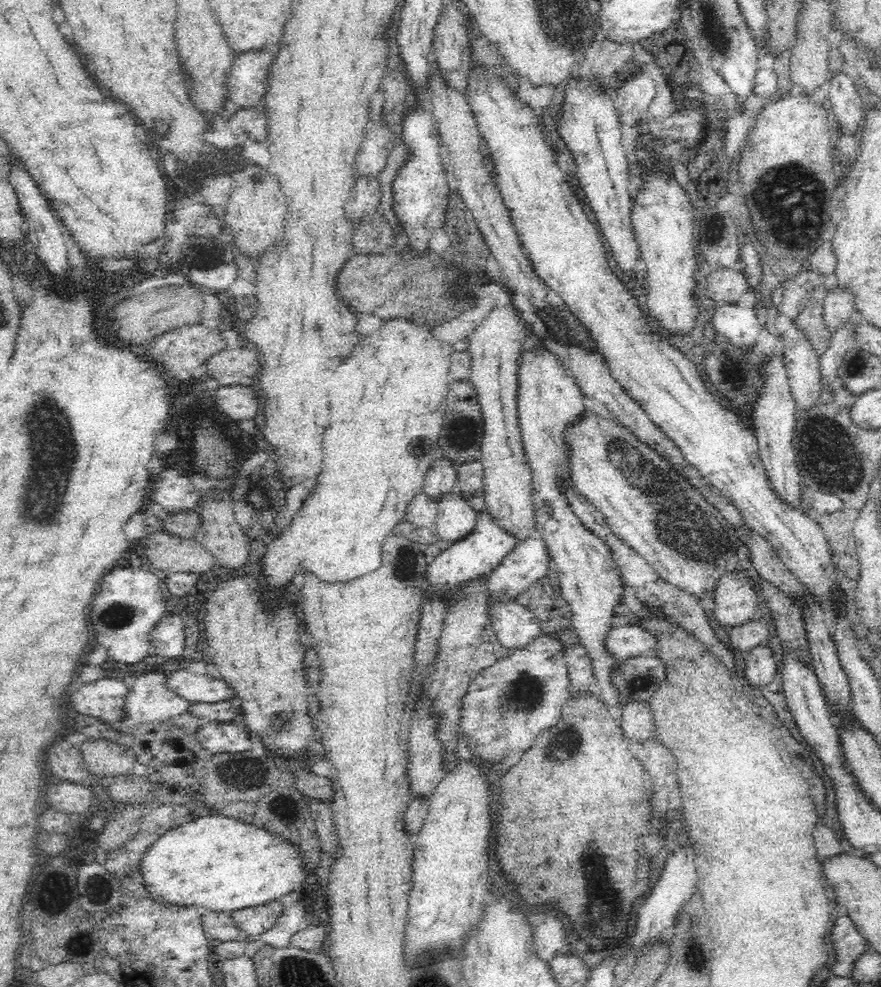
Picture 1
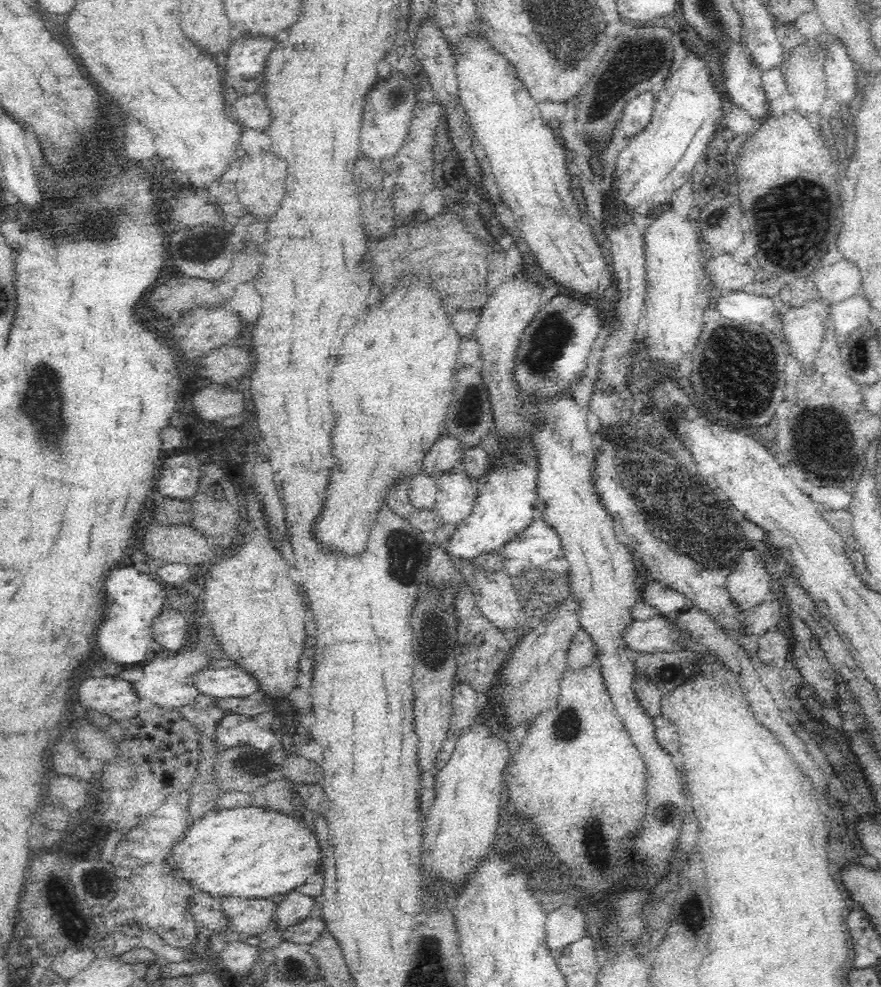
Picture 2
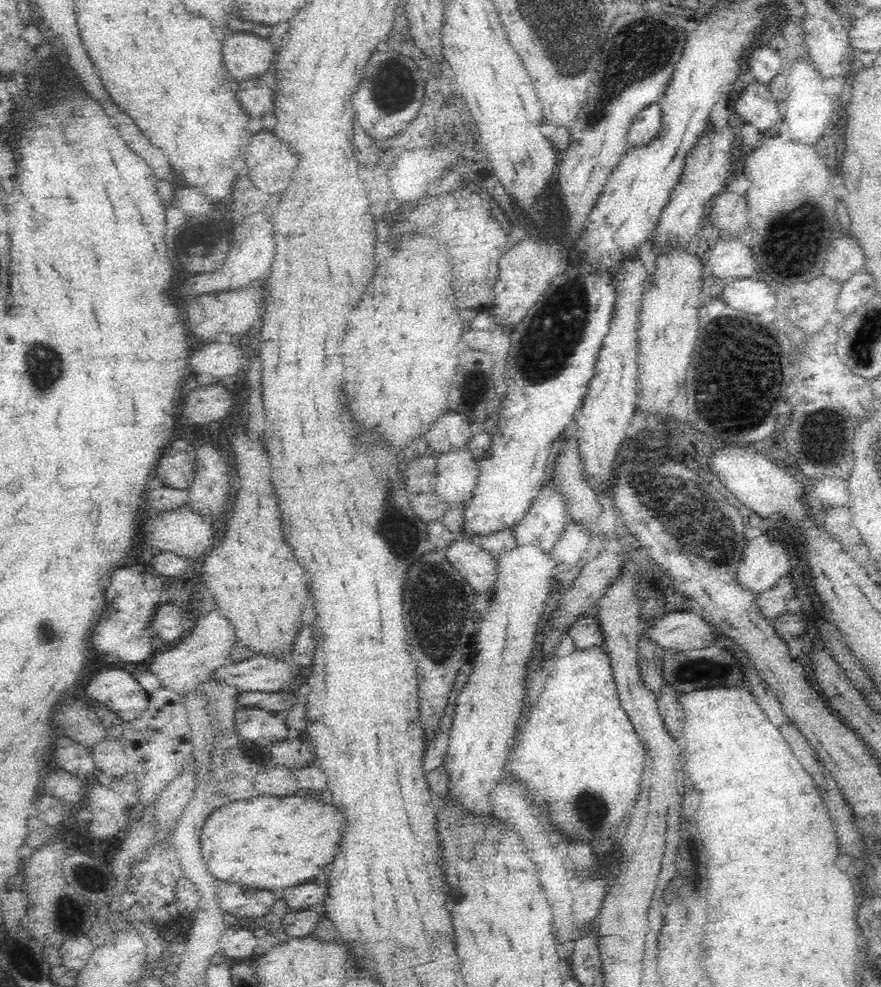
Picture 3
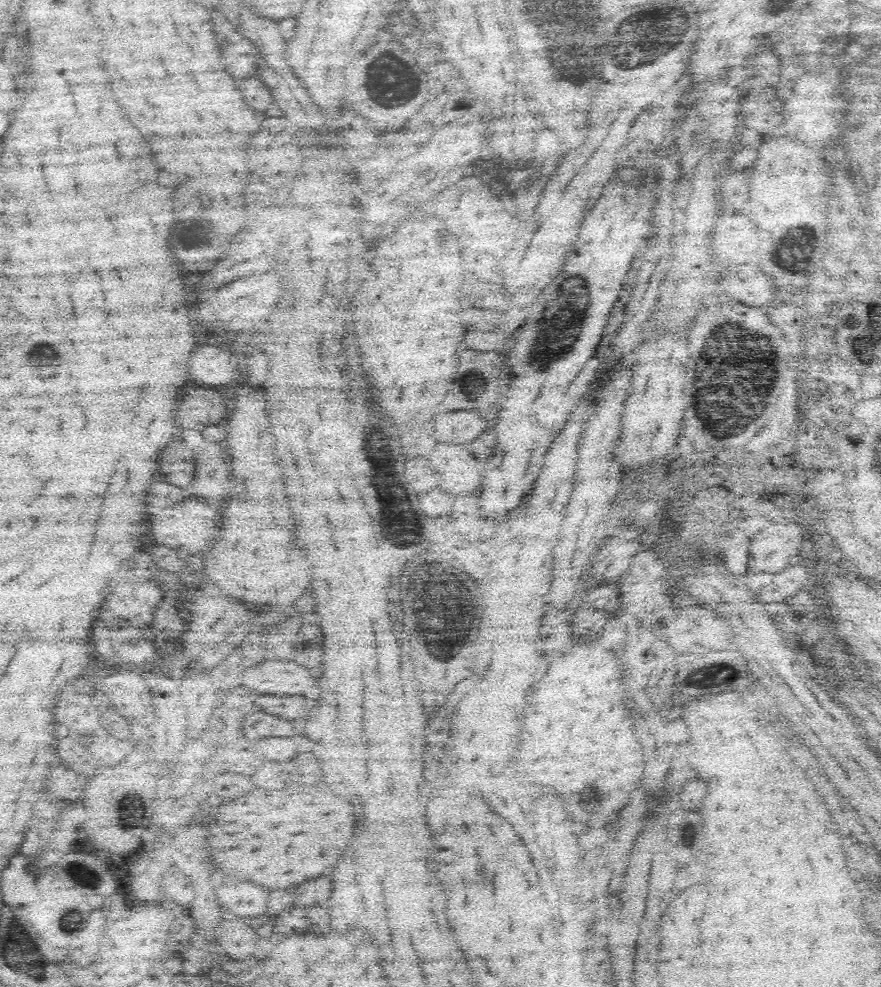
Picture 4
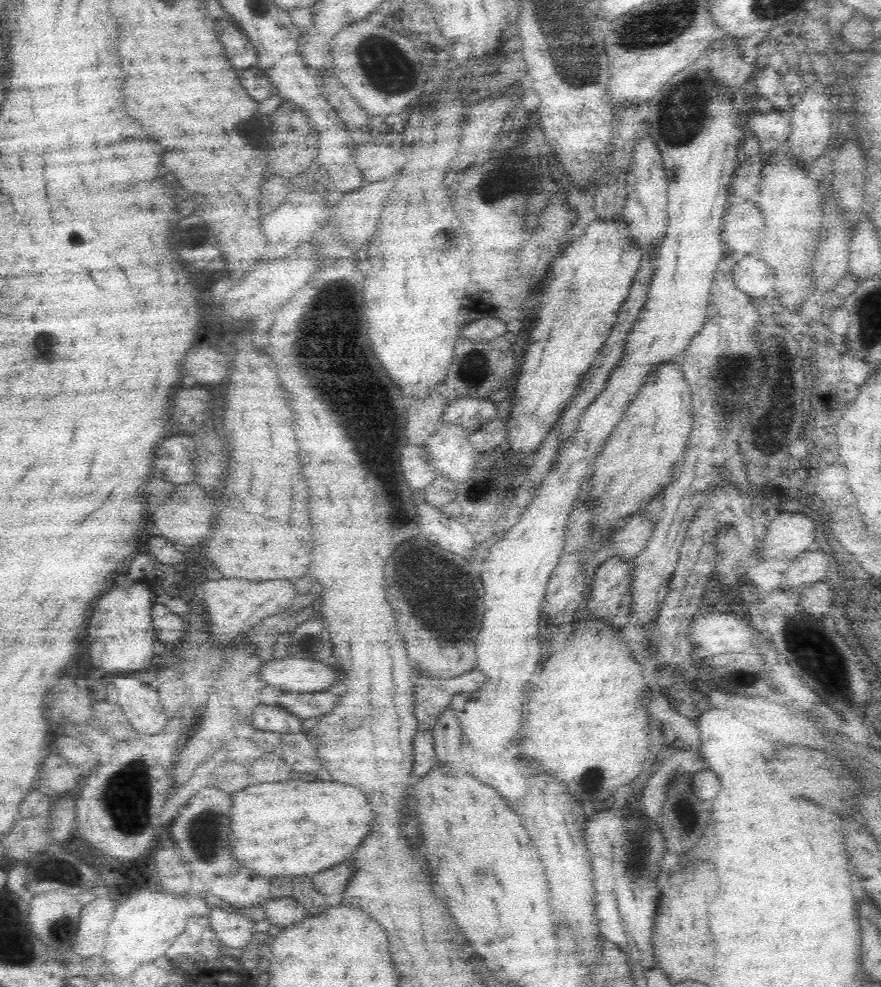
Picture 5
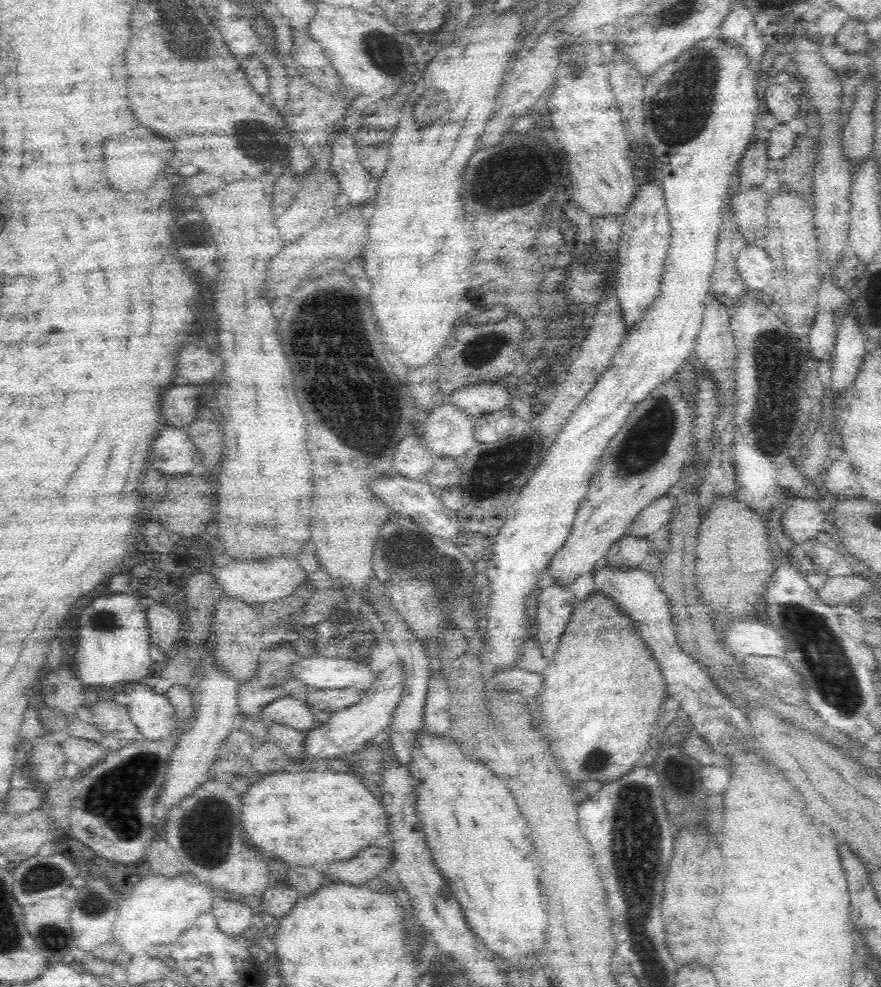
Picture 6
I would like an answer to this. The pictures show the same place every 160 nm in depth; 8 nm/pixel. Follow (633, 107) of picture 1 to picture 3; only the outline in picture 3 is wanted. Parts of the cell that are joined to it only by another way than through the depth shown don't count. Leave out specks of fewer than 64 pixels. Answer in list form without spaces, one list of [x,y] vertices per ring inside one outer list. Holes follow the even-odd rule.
[[[659,103],[652,104],[634,118],[628,132],[629,149],[642,149],[648,146],[662,128],[662,107]]]

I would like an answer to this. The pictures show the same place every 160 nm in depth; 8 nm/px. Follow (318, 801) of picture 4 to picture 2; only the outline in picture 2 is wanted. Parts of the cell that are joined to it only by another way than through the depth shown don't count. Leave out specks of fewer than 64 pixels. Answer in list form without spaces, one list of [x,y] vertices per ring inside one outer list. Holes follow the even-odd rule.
[[[262,806],[213,809],[192,824],[192,830],[180,846],[172,848],[172,856],[166,860],[170,869],[178,869],[176,879],[192,884],[197,898],[220,896],[252,896],[280,898],[287,892],[302,886],[314,872],[320,870],[320,840],[304,818],[290,816],[280,810]]]

